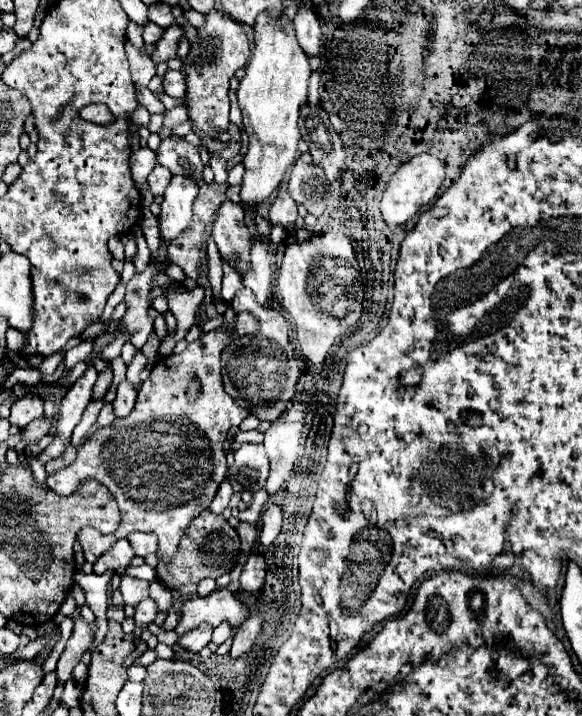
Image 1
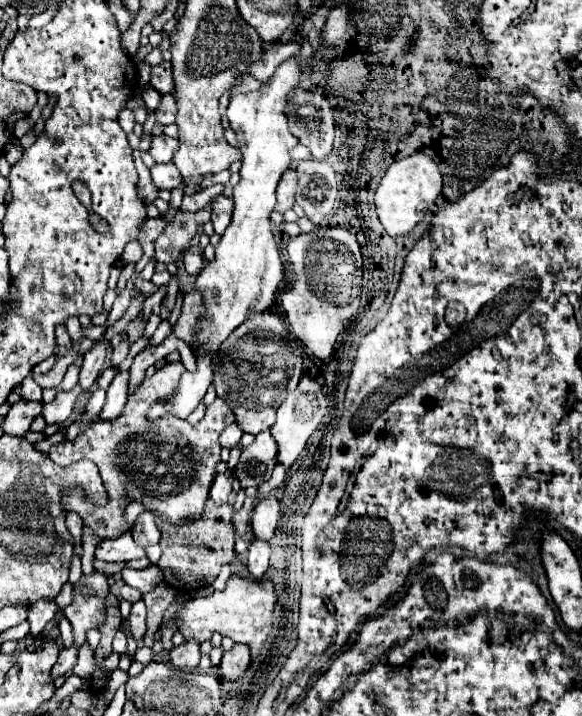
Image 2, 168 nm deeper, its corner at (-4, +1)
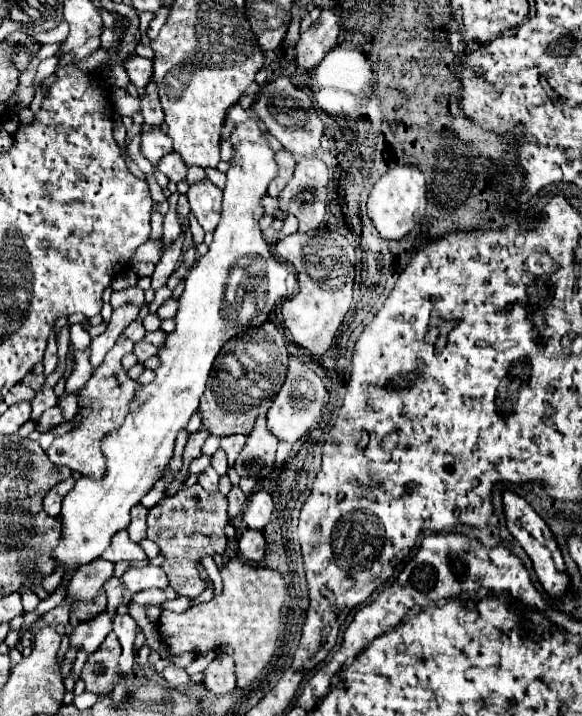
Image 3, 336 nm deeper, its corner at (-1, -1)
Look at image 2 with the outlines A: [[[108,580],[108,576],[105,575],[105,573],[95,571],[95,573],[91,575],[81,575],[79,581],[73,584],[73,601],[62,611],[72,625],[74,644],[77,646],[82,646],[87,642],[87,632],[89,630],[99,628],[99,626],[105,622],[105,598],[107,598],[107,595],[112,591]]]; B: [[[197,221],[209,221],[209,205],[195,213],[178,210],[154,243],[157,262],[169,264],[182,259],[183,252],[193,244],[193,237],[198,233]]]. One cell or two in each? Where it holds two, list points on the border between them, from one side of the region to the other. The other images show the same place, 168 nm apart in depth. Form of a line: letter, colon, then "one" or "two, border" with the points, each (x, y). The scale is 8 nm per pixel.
A: one
B: one

